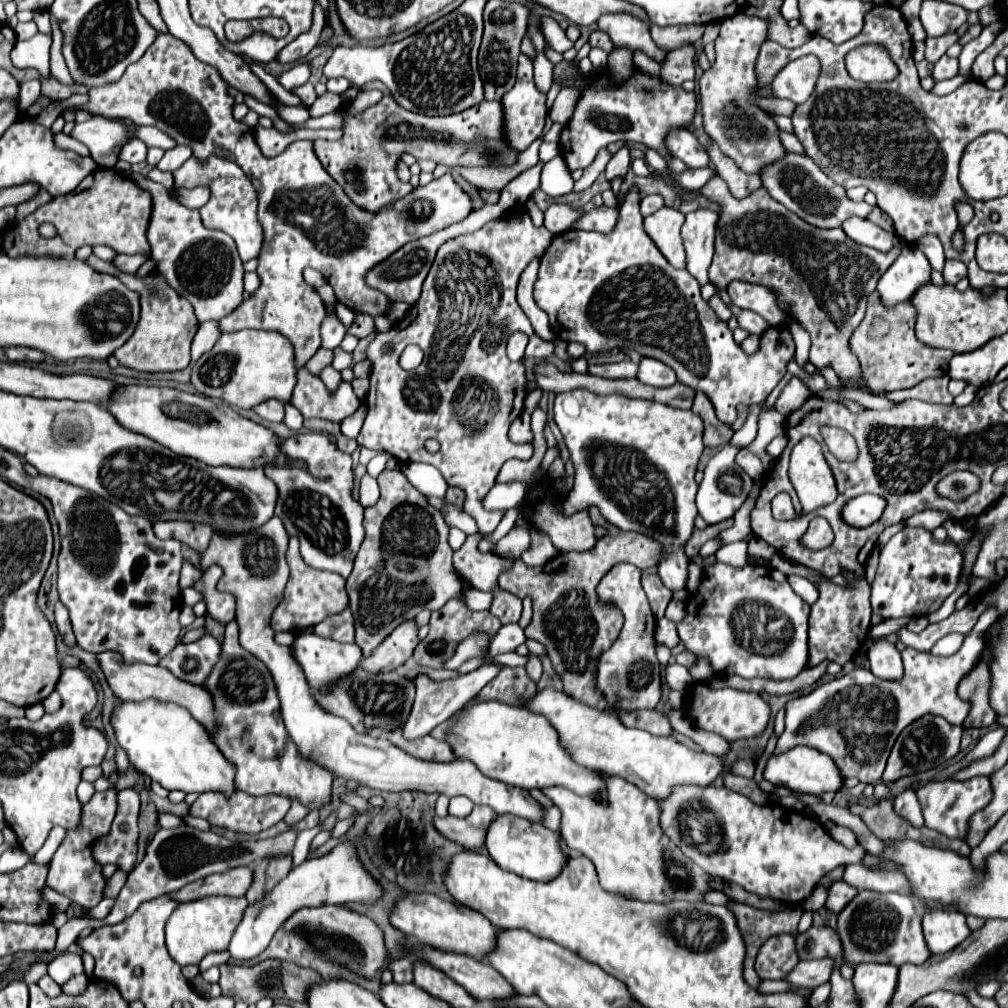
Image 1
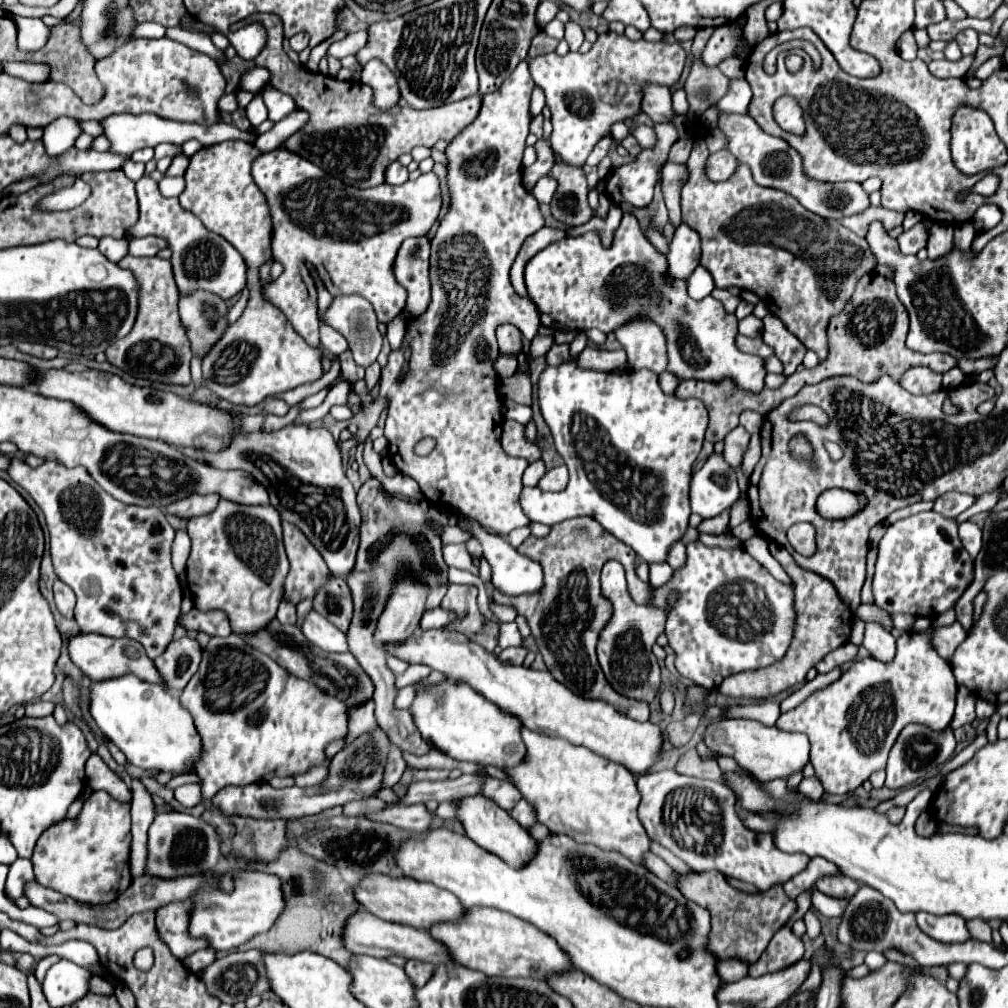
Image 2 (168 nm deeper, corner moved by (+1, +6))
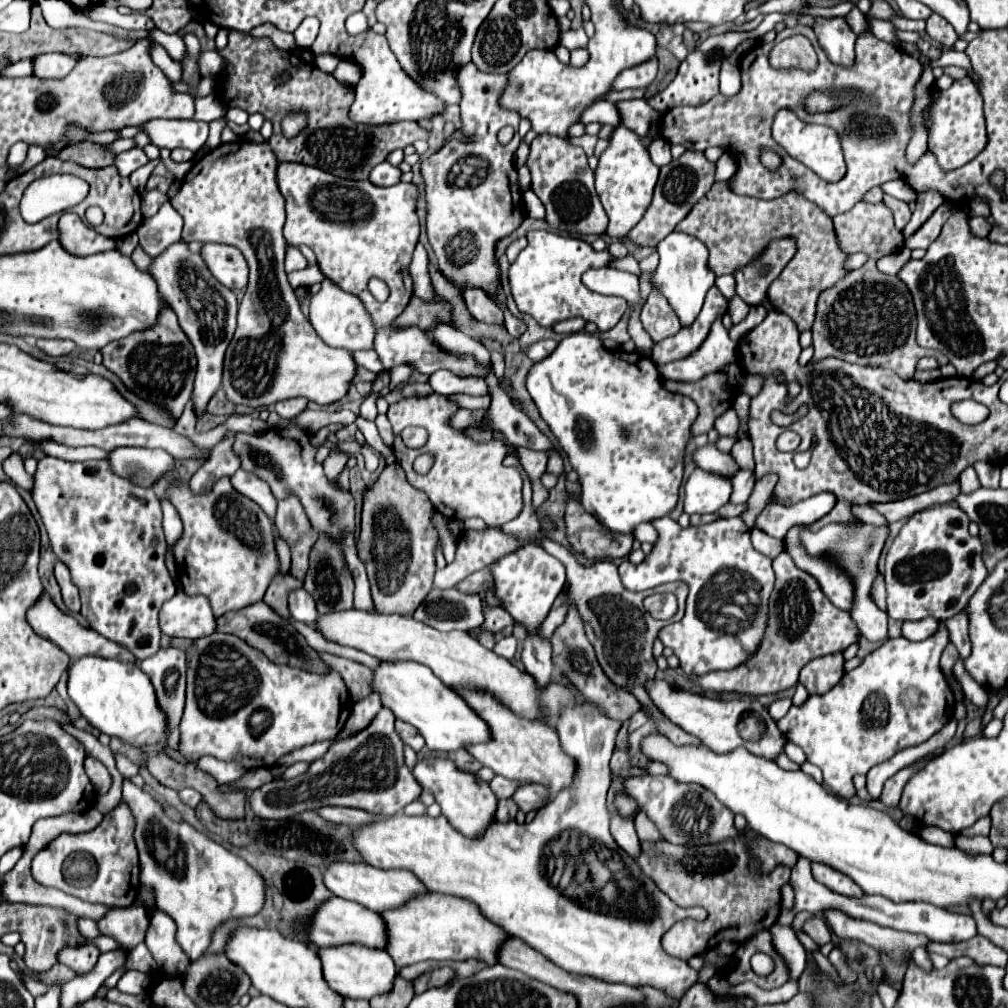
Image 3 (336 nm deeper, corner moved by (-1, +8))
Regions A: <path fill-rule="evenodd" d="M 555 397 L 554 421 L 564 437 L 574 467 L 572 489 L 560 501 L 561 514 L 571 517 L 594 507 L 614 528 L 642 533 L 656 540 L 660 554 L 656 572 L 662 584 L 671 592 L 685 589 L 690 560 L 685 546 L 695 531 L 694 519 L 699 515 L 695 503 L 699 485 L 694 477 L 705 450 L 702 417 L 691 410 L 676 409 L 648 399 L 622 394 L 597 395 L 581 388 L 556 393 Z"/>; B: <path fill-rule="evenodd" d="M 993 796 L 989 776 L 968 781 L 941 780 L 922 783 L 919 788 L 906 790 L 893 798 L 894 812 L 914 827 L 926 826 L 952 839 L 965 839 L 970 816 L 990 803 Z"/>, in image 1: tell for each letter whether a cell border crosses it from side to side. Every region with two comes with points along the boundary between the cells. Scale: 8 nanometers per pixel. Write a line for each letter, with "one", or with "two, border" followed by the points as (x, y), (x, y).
A: one
B: two, border (915, 789), (915, 795), (920, 805), (925, 825)

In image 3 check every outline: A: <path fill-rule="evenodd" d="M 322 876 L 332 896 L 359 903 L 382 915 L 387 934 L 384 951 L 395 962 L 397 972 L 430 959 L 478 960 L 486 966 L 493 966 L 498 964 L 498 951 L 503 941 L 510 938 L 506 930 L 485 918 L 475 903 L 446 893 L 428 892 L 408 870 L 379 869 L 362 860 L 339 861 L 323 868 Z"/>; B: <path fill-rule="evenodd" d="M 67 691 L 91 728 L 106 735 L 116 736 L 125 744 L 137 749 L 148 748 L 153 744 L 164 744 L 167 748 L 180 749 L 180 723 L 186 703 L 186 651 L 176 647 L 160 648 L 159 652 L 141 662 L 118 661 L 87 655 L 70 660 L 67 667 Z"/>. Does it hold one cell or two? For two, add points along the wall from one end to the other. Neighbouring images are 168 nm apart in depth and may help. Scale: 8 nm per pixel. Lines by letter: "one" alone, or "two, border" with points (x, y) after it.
A: two, border (428, 892), (415, 893), (405, 903), (397, 907), (388, 908), (380, 914)
B: two, border (138, 662), (137, 665), (153, 685), (158, 706), (166, 716), (165, 744)

